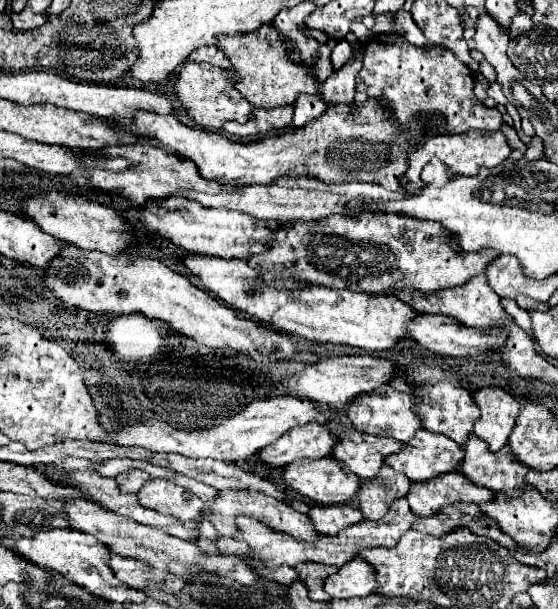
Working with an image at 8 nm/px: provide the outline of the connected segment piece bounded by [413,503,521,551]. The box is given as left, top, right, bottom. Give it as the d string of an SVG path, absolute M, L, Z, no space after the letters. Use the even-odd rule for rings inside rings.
M455 503L451 507L445 507L445 511L433 515L431 519L417 517L413 525L413 529L425 531L429 535L445 535L445 531L453 531L457 527L465 527L477 535L491 537L495 543L499 543L501 547L507 547L509 551L521 551L519 545L497 527L495 519L491 519L477 505L471 505L471 503Z

